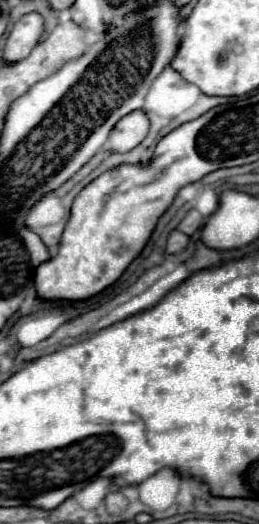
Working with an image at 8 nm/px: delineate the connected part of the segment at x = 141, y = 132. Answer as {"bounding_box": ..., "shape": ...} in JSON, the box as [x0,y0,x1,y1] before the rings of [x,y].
{"bounding_box":[107,111,151,153],"shape":[[[145,111],[129,113],[111,131],[111,137],[107,141],[109,151],[113,151],[113,153],[131,151],[133,147],[137,147],[147,137],[149,127],[151,127],[151,123],[149,123],[149,117]]]}

